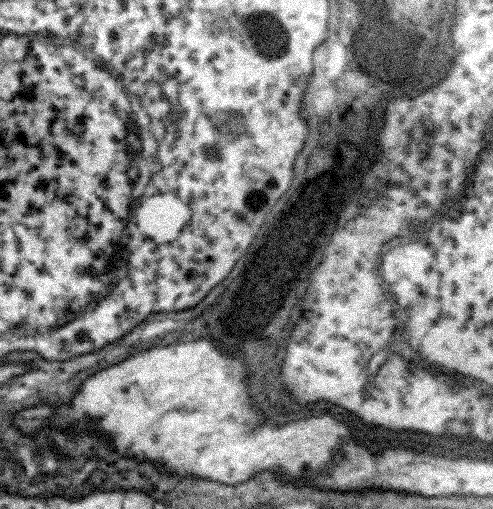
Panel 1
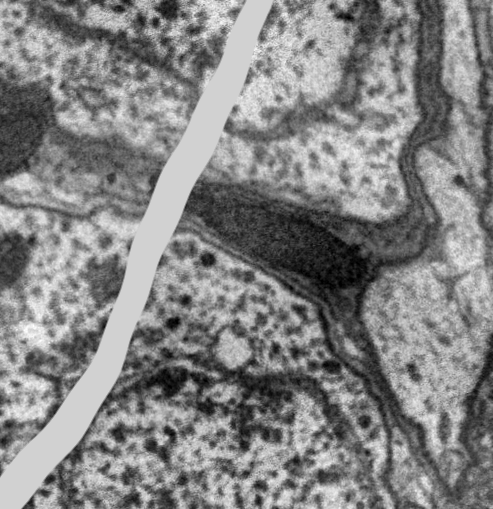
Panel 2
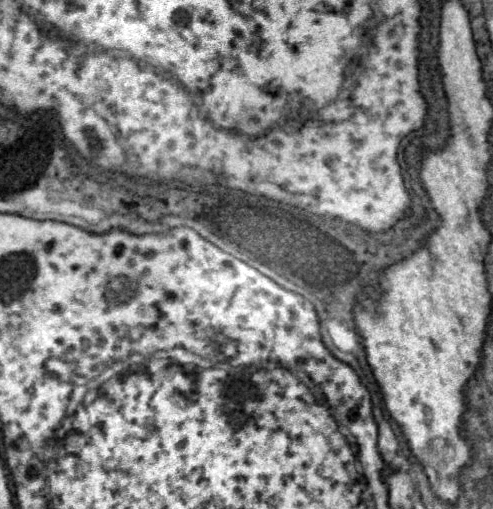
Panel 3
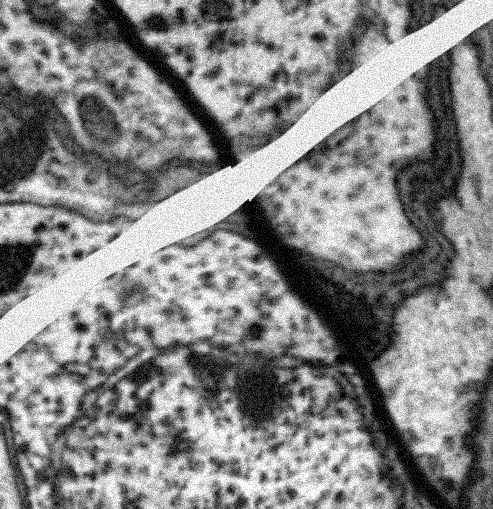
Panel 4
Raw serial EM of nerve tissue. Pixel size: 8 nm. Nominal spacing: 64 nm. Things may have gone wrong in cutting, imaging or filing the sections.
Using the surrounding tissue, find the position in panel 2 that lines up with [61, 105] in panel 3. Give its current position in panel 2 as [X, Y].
[48, 97]

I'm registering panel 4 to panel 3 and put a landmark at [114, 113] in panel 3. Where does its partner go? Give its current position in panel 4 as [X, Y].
[119, 87]

